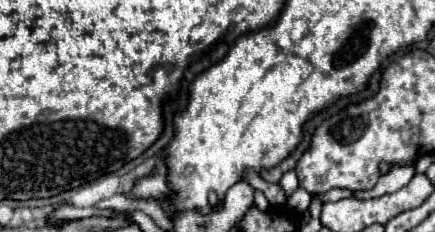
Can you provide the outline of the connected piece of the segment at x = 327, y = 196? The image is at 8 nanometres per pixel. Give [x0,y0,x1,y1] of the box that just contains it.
[318,189,352,203]

